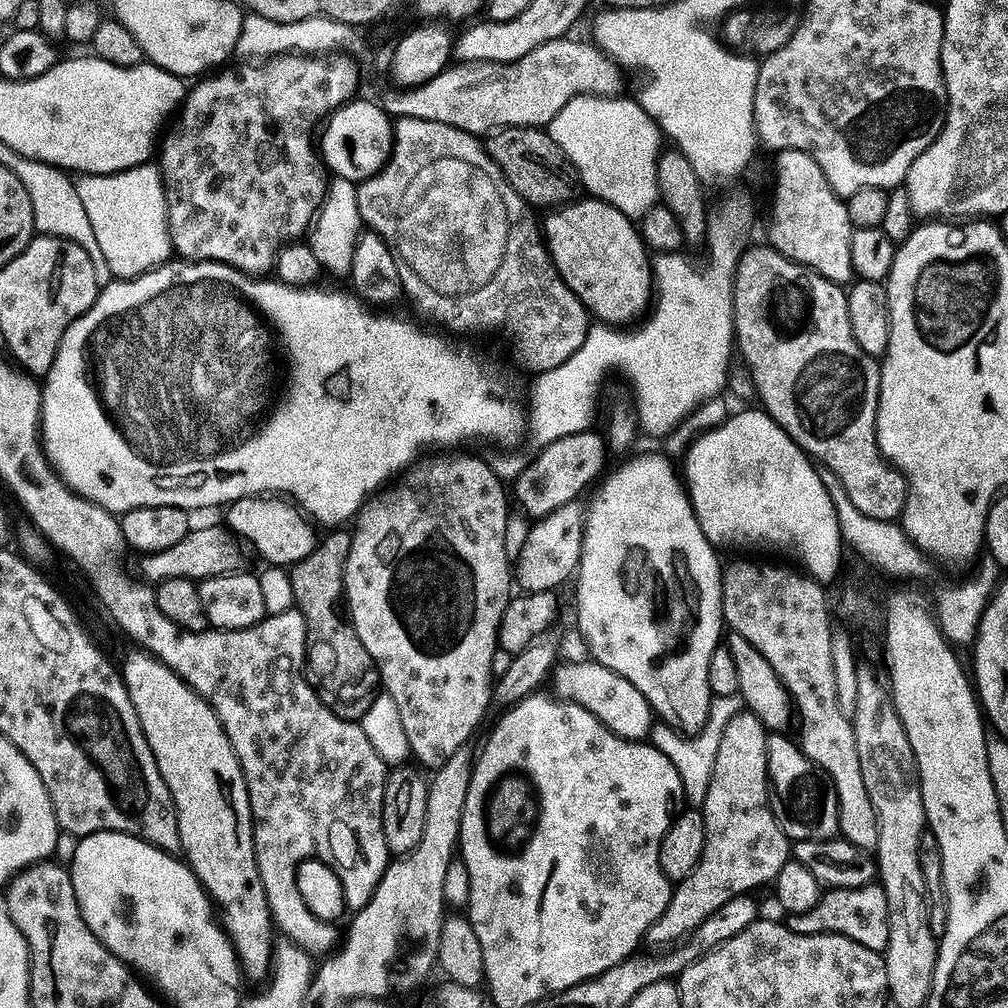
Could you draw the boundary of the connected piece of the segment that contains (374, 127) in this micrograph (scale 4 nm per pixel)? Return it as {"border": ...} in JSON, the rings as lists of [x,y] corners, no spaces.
{"border":[[[363,98],[332,113],[321,134],[322,140],[319,139],[318,148],[325,167],[336,178],[344,179],[357,186],[384,171],[395,144],[393,119],[379,103],[374,104]]]}

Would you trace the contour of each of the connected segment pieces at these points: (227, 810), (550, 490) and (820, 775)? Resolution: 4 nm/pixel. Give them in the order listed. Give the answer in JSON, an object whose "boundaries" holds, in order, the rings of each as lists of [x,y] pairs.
{"boundaries":[[[[144,650],[135,651],[125,658],[124,668],[122,664],[122,681],[128,687],[134,710],[140,715],[140,725],[158,762],[158,770],[170,790],[172,801],[176,803],[180,852],[212,901],[222,927],[234,946],[236,957],[240,959],[243,975],[263,985],[272,974],[272,962],[278,947],[278,929],[272,921],[266,886],[258,870],[256,826],[240,759],[236,757],[230,738],[211,704],[155,656]]],[[[594,430],[582,432],[579,435],[572,435],[554,442],[552,445],[543,447],[541,454],[535,461],[532,460],[527,468],[514,482],[514,498],[520,502],[524,508],[523,513],[534,520],[548,517],[550,513],[568,505],[570,502],[577,501],[580,494],[603,472],[610,449],[607,445],[607,439]]],[[[773,732],[768,738],[768,798],[772,801],[772,809],[776,821],[788,835],[788,839],[797,840],[835,840],[840,836],[840,803],[832,780],[815,764],[790,735]]]]}

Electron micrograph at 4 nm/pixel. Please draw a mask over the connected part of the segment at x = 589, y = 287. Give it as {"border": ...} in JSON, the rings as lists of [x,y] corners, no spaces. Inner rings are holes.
{"border":[[[587,198],[551,211],[542,224],[542,234],[552,256],[553,267],[577,294],[589,313],[601,324],[628,326],[631,320],[645,317],[654,300],[654,280],[650,252],[637,225],[629,216],[604,200]]]}

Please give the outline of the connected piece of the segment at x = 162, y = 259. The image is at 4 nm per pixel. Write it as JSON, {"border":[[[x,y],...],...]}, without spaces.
{"border":[[[147,164],[114,176],[81,175],[76,189],[117,281],[145,276],[171,259],[174,249],[169,237],[167,188],[157,167]]]}

